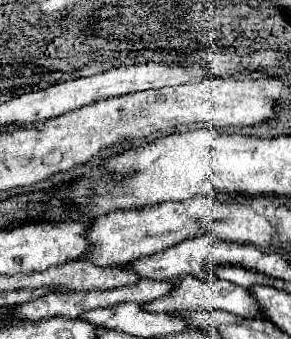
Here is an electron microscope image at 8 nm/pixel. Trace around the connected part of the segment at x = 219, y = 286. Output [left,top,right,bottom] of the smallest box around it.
[142,278,260,318]

